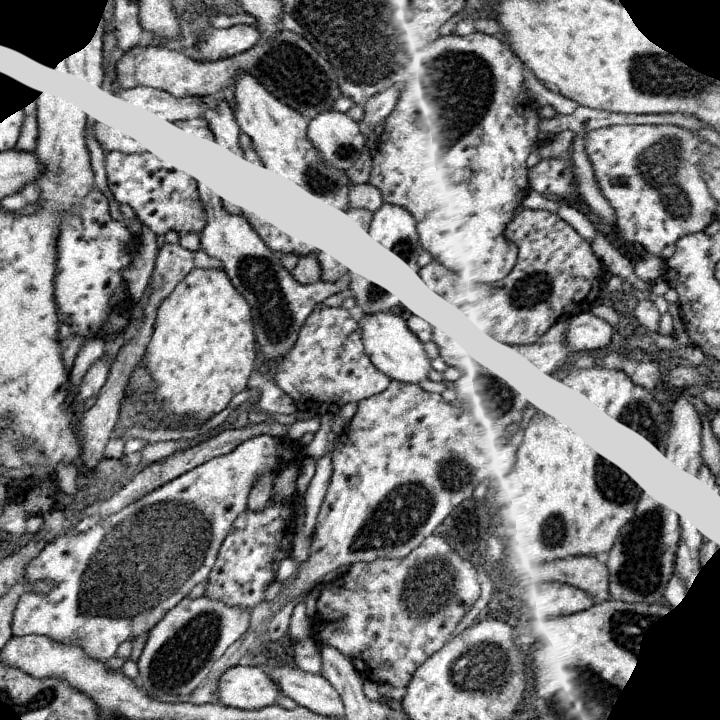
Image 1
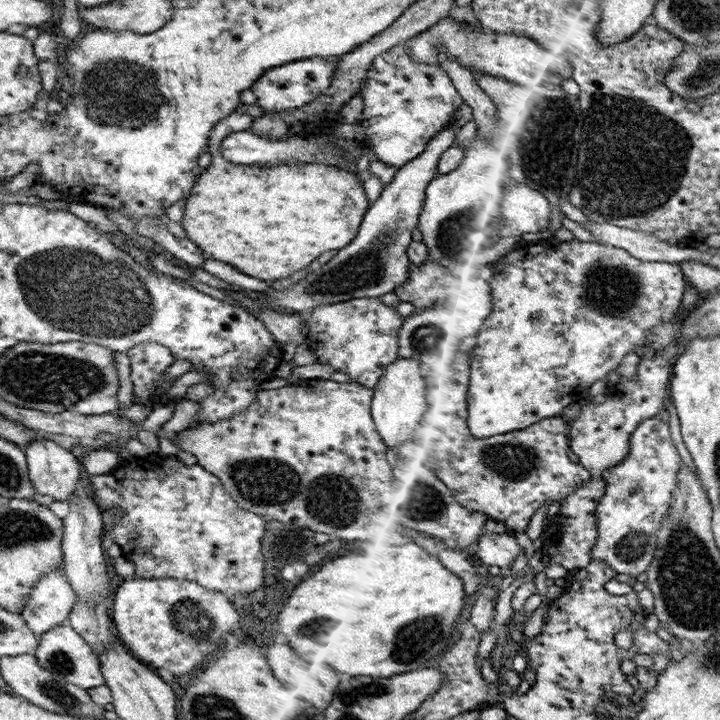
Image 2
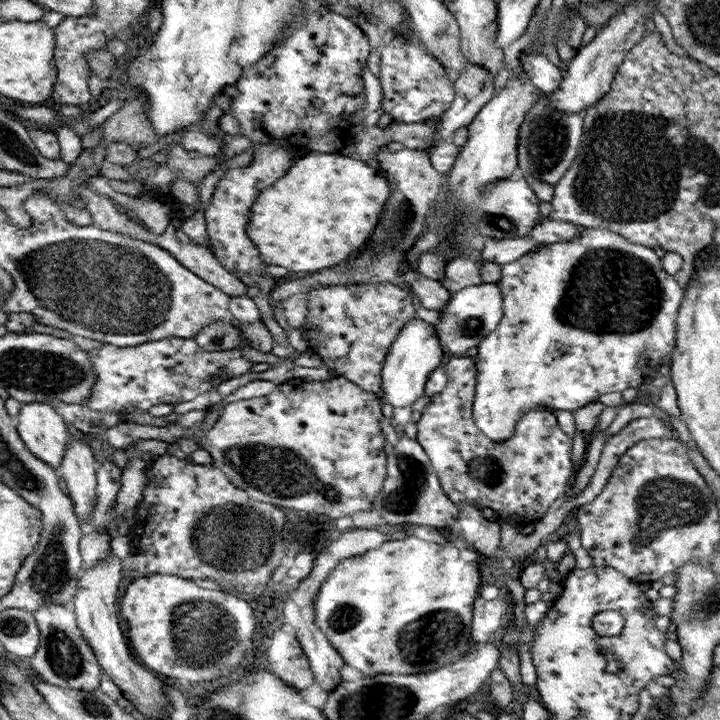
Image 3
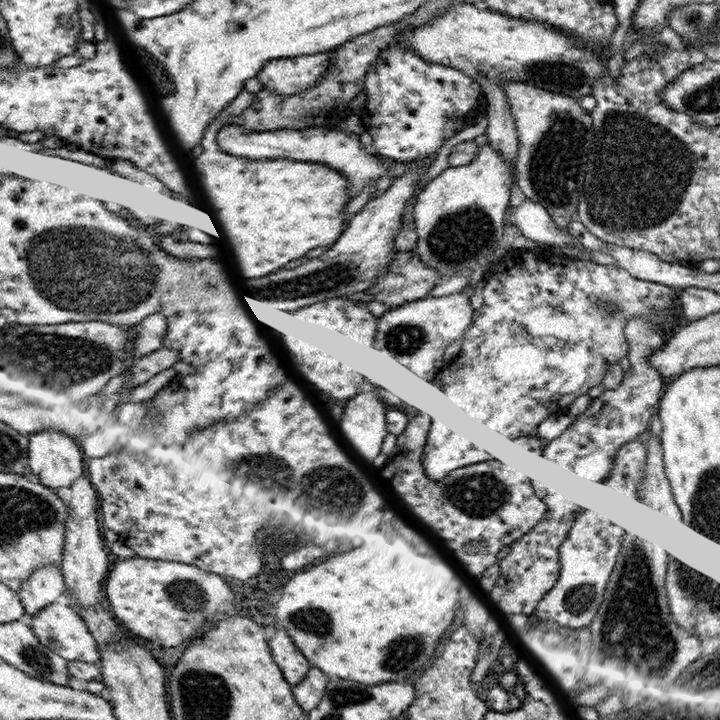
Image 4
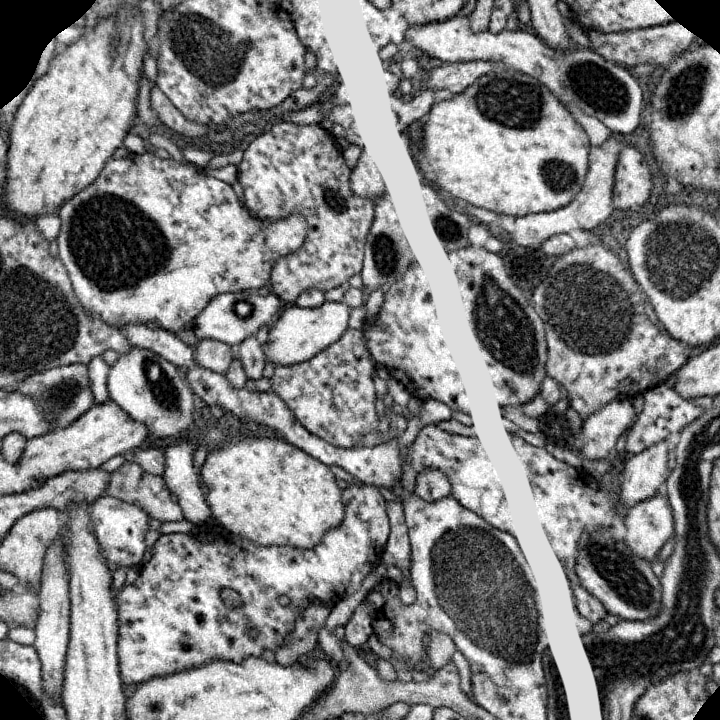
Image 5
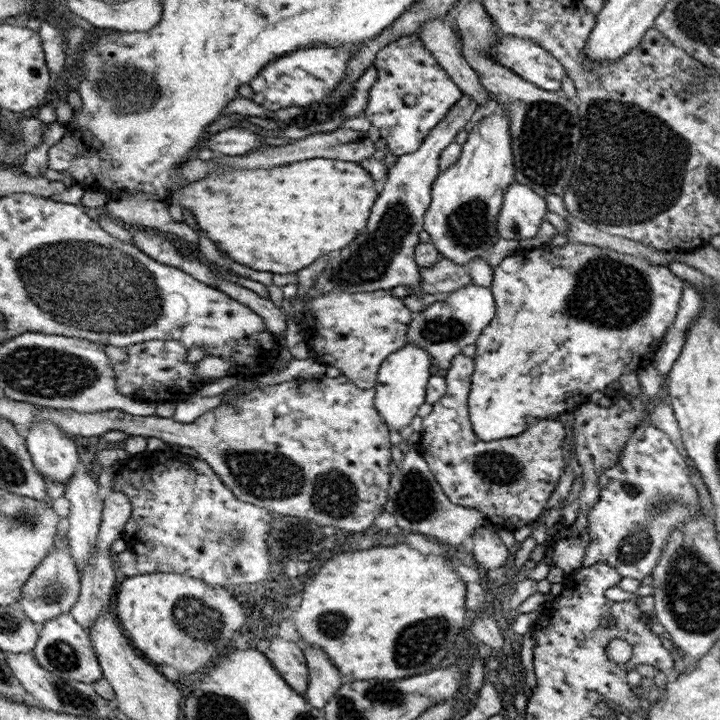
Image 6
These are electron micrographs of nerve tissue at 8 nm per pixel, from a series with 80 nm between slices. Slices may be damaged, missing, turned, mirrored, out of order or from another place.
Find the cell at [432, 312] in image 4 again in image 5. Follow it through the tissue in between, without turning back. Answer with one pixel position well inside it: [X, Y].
[230, 316]

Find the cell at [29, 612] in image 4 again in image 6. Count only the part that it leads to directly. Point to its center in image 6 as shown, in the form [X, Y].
[54, 590]

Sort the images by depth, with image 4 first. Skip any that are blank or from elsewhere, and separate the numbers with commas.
4, 2, 6, 1, 3, 5

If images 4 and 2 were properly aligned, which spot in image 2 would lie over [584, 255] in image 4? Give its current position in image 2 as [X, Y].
[586, 241]

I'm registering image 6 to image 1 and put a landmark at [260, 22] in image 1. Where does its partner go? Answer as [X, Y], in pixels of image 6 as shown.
[569, 83]

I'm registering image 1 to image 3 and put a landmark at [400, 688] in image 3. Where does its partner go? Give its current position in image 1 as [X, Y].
[642, 519]

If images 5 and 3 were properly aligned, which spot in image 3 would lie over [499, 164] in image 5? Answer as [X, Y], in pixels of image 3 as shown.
[400, 583]

